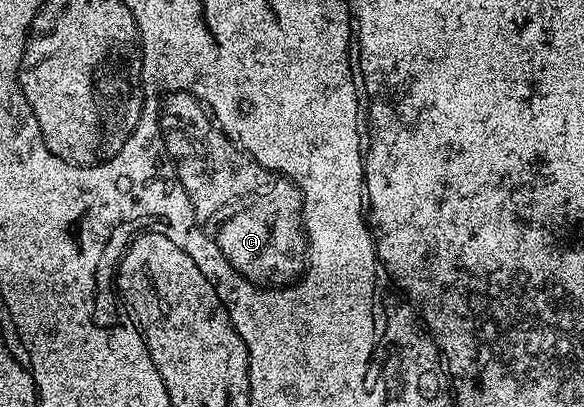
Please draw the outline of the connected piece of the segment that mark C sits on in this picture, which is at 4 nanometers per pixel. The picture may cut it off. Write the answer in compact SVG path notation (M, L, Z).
M157 88L153 120L157 123L155 135L161 140L161 152L165 152L165 164L173 168L173 180L177 180L181 192L185 192L193 228L217 248L217 256L225 260L229 272L233 272L237 280L245 280L253 292L265 292L265 296L281 296L281 292L302 288L311 270L311 237L301 180L297 180L293 172L281 172L281 168L257 160L257 152L249 152L249 148L225 128L223 114L214 110L205 96L197 96L193 88Z

